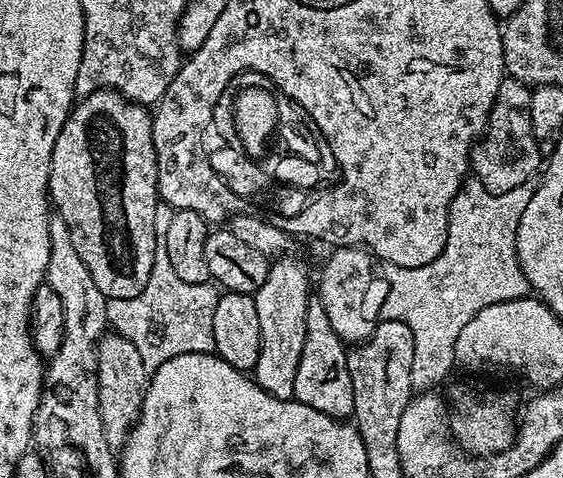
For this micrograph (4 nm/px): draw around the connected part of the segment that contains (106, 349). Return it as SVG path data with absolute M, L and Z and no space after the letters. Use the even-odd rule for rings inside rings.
M106 333L97 342L97 384L99 385L99 413L107 437L107 445L115 453L125 446L129 430L141 413L141 403L149 388L150 368L145 366L139 349L127 337Z

